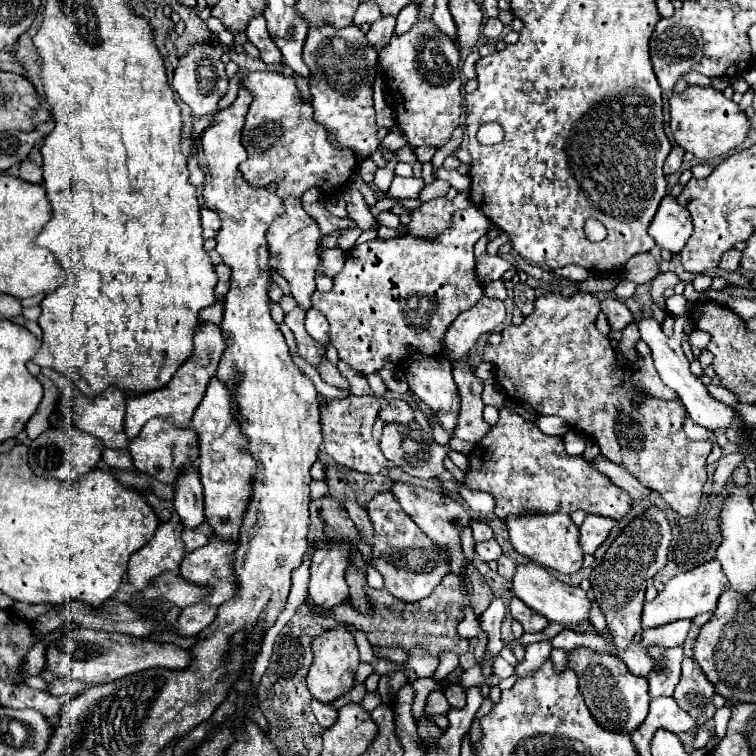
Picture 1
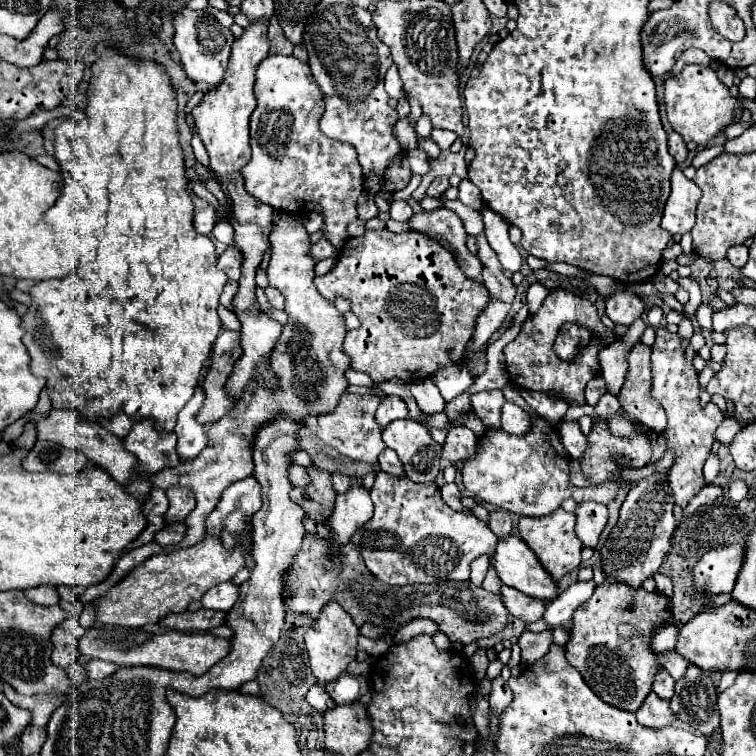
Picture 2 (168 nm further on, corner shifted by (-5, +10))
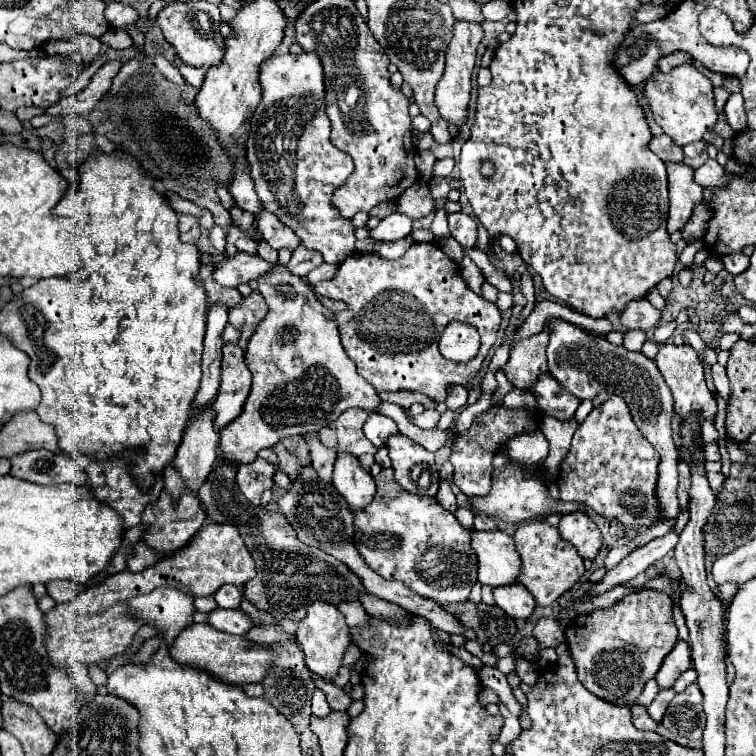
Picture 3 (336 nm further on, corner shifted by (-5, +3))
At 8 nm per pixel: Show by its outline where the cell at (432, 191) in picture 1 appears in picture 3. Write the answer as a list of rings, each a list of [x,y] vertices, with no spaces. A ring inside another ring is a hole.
[[[413,183],[399,199],[397,211],[407,215],[409,219],[423,219],[435,209],[435,201],[425,183]]]

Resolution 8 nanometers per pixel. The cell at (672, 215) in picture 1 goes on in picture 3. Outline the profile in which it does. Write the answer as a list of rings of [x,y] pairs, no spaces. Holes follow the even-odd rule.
[[[667,163],[669,177],[669,233],[681,231],[691,217],[693,207],[703,201],[703,187],[693,177],[693,167],[685,163]]]

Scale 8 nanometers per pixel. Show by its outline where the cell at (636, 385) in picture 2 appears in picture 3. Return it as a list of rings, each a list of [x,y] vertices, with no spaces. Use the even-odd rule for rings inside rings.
[[[547,319],[549,331],[549,345],[547,345],[547,359],[549,359],[549,373],[575,397],[579,399],[593,399],[597,393],[607,391],[611,395],[623,397],[627,403],[631,417],[637,429],[647,437],[647,441],[659,451],[659,483],[657,483],[657,501],[661,505],[663,517],[675,517],[679,513],[677,501],[677,463],[679,463],[679,449],[671,437],[671,421],[675,415],[673,397],[663,381],[653,359],[645,357],[643,353],[633,353],[629,349],[611,345],[605,337],[587,333],[585,329],[567,323],[563,319]]]

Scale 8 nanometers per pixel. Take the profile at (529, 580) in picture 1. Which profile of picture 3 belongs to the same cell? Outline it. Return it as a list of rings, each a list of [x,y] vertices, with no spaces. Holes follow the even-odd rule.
[[[471,529],[471,549],[479,561],[481,585],[509,585],[519,581],[519,553],[513,537],[503,531],[477,531]]]

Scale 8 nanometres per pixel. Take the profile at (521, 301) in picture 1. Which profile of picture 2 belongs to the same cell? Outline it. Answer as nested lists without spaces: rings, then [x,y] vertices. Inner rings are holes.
[[[525,304],[523,308],[521,308],[521,312],[515,314],[515,324],[513,324],[509,330],[505,330],[505,334],[503,334],[497,342],[489,344],[489,348],[487,348],[487,370],[485,370],[485,374],[481,374],[481,376],[475,378],[475,386],[471,386],[469,394],[481,392],[481,390],[503,388],[503,386],[509,384],[509,378],[507,378],[507,374],[505,374],[503,348],[505,348],[507,342],[511,342],[511,340],[519,334],[519,328],[521,328],[521,324],[523,324],[523,318],[527,318],[527,316],[529,316],[529,310],[527,304]]]

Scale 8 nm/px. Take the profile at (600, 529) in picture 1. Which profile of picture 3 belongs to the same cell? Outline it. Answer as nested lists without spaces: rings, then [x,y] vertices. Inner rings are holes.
[[[583,513],[561,515],[557,529],[559,535],[563,535],[563,541],[571,543],[583,559],[595,559],[603,537],[599,527],[587,515]]]

